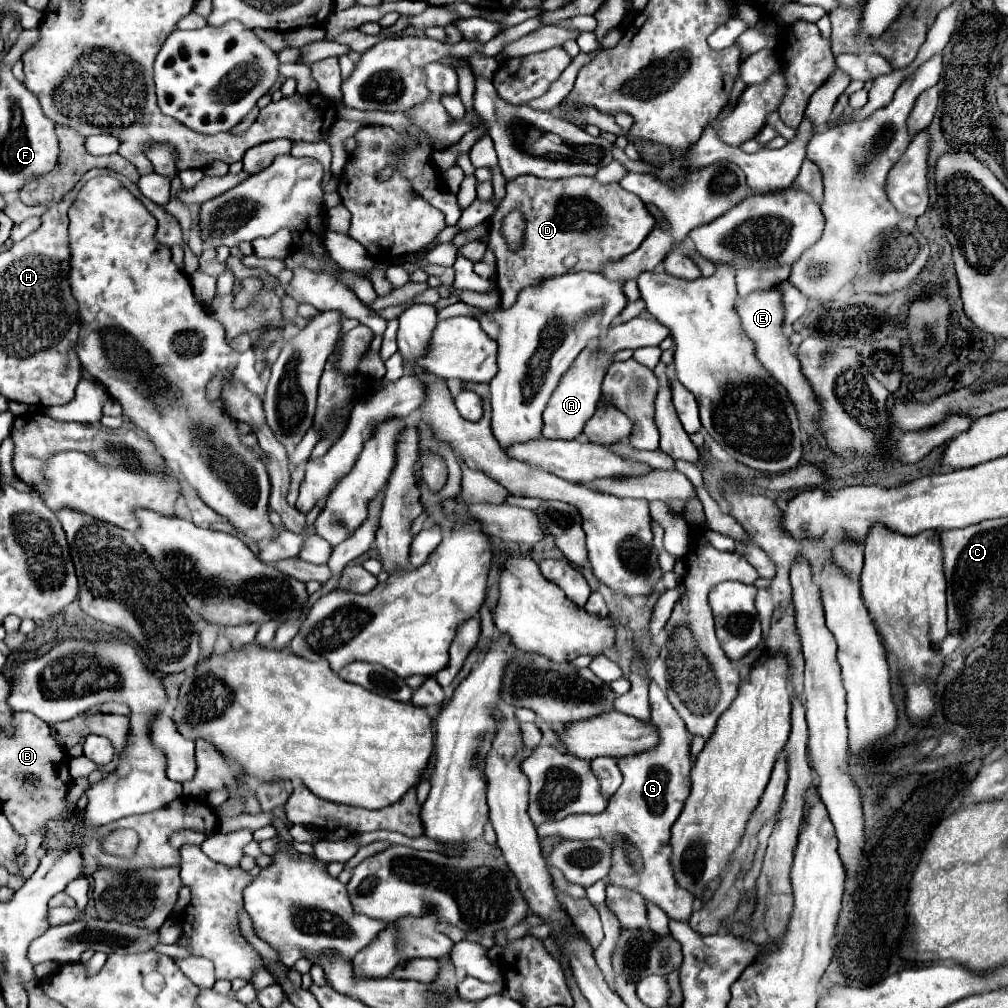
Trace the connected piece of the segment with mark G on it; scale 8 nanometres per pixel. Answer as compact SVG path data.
M651 680L649 684L649 702L651 702L651 722L659 732L659 742L653 748L643 750L635 756L619 758L623 784L609 798L607 808L599 814L569 814L569 818L563 818L557 822L545 822L537 826L537 836L541 838L541 836L557 834L567 840L603 838L609 844L613 844L615 834L623 834L641 850L645 868L643 868L643 874L633 872L629 862L625 862L623 854L617 848L613 848L615 866L611 868L607 876L609 882L613 882L615 886L637 890L645 900L655 902L659 908L663 908L669 918L689 922L691 912L693 912L691 902L695 896L689 890L677 886L675 872L669 862L671 860L671 846L669 846L671 832L669 830L673 822L677 820L677 816L681 814L683 802L689 796L689 788L691 788L691 782L689 782L689 772L693 768L693 758L689 750L691 740L689 740L685 722L681 722L681 716L667 700L665 690L661 690L655 680Z

